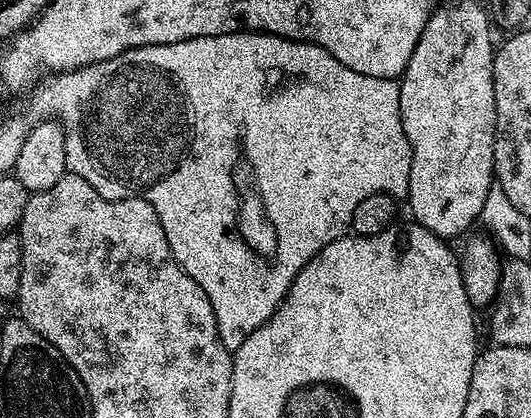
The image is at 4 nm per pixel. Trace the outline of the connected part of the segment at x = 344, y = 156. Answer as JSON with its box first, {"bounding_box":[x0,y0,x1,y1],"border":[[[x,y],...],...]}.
{"bounding_box":[29,31,410,351],"border":[[[247,31],[245,33],[225,33],[224,35],[212,35],[211,37],[184,39],[180,43],[145,45],[139,49],[129,49],[112,59],[97,61],[95,65],[89,65],[83,69],[73,69],[67,73],[47,75],[35,84],[29,97],[31,96],[30,113],[34,116],[33,120],[35,122],[53,119],[62,126],[64,131],[64,155],[66,156],[66,168],[69,172],[80,175],[80,179],[92,183],[94,190],[104,199],[119,201],[125,197],[142,197],[156,211],[156,215],[160,219],[160,227],[164,227],[164,235],[168,239],[168,247],[172,251],[176,263],[180,263],[182,270],[188,275],[192,275],[192,279],[196,279],[196,283],[200,283],[204,295],[208,295],[208,303],[212,305],[212,311],[216,317],[218,338],[222,340],[226,349],[233,351],[240,347],[240,343],[244,343],[244,339],[248,339],[248,335],[252,335],[252,331],[256,331],[256,327],[263,325],[278,310],[300,270],[321,249],[328,247],[328,243],[332,243],[337,237],[343,236],[350,229],[352,211],[356,211],[356,207],[360,207],[360,203],[364,203],[364,199],[368,199],[368,195],[387,193],[389,197],[395,199],[405,198],[406,178],[410,175],[410,144],[404,135],[404,127],[400,119],[400,91],[398,87],[399,82],[395,78],[376,79],[372,75],[360,75],[360,71],[352,71],[348,67],[344,67],[344,63],[340,63],[340,59],[336,59],[331,53],[314,44],[313,41],[290,41],[286,37],[276,37],[273,33]]]}

